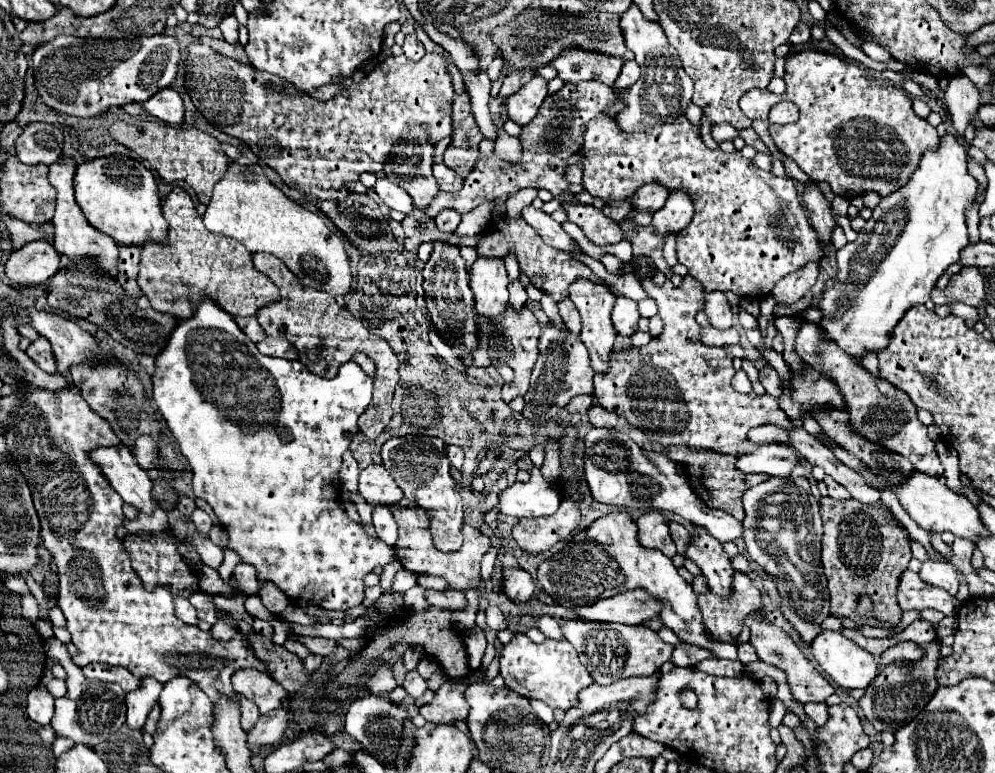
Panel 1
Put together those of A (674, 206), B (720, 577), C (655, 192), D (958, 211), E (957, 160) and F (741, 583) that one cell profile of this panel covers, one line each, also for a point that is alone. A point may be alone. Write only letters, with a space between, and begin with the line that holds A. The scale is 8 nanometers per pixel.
A
B
C
D E
F

